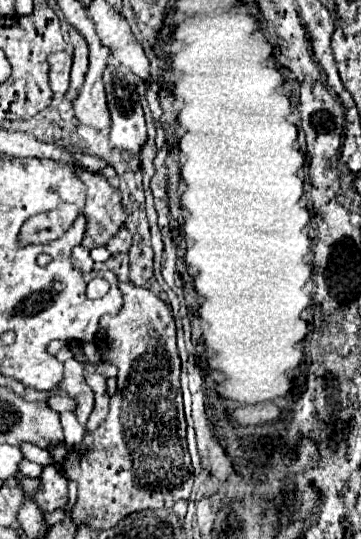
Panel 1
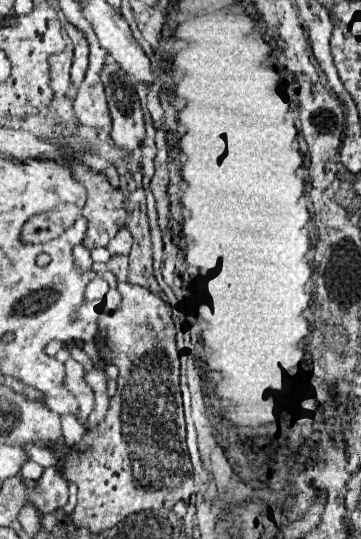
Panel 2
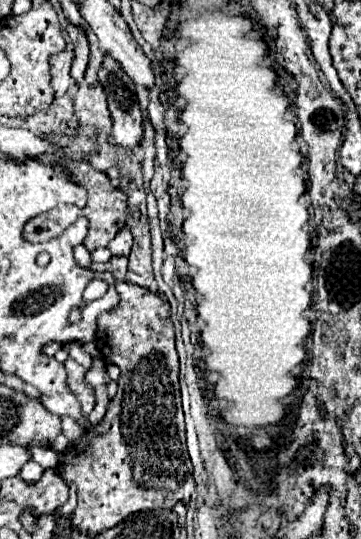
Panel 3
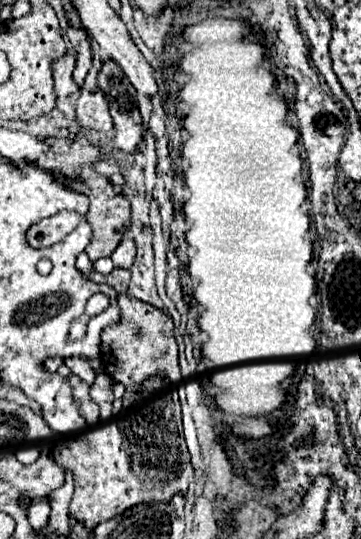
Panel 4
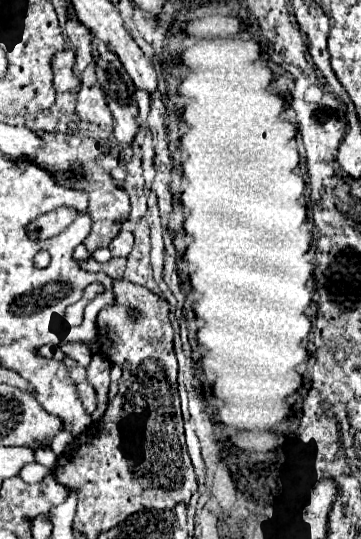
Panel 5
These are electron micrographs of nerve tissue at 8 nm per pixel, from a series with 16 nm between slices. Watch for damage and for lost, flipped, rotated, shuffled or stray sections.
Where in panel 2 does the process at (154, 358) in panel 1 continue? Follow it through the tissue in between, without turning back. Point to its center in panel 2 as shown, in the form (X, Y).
(137, 460)

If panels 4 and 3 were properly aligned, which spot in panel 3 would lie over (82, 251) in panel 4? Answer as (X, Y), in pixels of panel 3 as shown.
(80, 243)

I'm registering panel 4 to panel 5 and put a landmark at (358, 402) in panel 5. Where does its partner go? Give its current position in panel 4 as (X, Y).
(354, 385)

